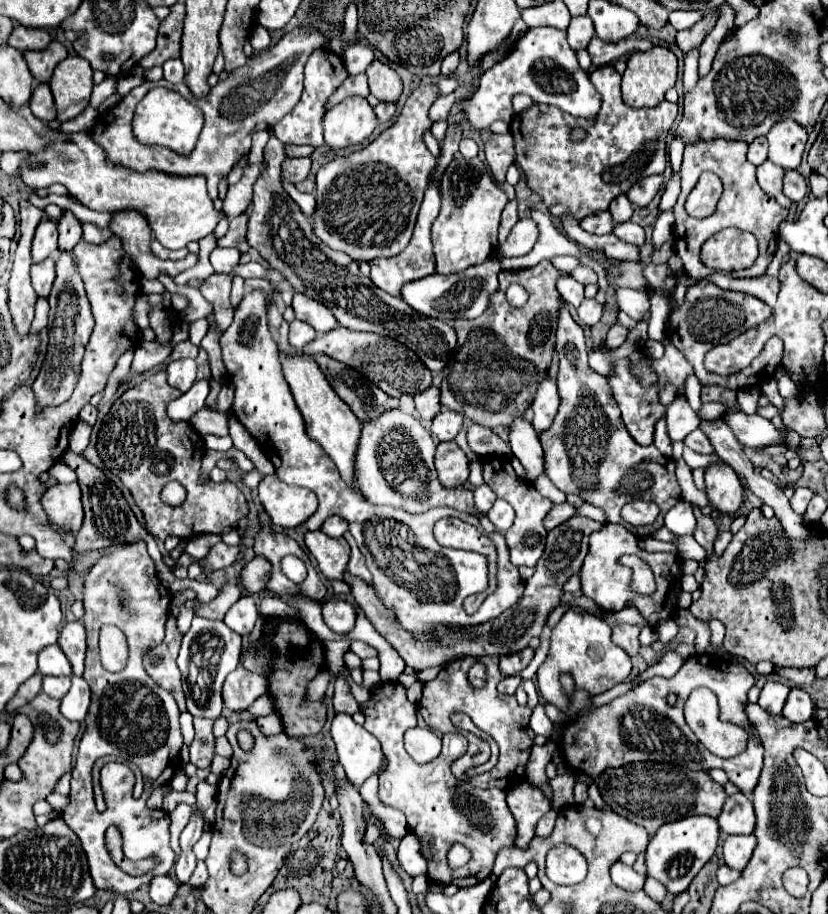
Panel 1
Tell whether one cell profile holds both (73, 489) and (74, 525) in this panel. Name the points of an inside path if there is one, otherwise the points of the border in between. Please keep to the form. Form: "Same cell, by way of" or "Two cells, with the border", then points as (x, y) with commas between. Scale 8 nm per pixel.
Same cell, by way of (75, 522)

